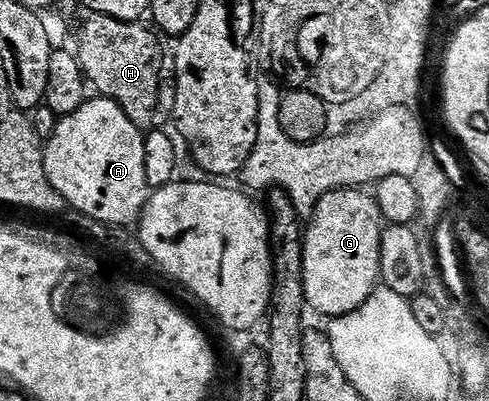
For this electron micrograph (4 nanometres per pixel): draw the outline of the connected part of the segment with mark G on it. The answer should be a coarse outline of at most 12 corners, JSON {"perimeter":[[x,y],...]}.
{"perimeter":[[365,189],[323,196],[303,231],[305,302],[346,315],[381,280]]}

